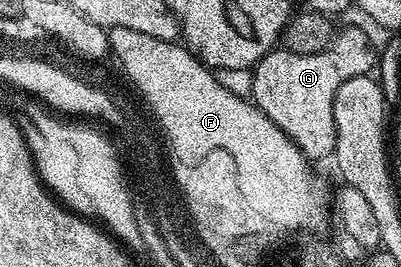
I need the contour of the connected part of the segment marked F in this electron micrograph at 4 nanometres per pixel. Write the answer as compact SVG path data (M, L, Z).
M114 28L108 31L108 49L120 61L124 69L123 77L143 87L144 94L151 98L171 134L172 143L175 143L176 150L184 159L202 155L214 146L228 146L232 150L231 155L239 163L240 186L243 187L248 205L255 207L268 219L273 219L283 229L320 232L327 224L328 214L330 218L330 190L328 194L327 188L318 179L312 178L308 171L309 159L258 109L255 102L239 98L222 88L215 80L213 71L187 46L179 41L167 42L146 36L146 32L134 32L134 28Z

